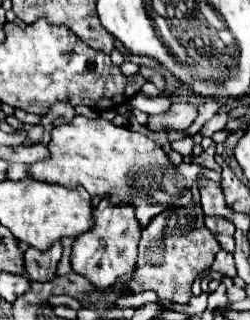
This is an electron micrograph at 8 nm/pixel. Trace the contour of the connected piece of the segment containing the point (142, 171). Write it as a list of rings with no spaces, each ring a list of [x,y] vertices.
[[[74,116],[70,120],[56,118],[52,124],[54,124],[52,140],[48,144],[50,158],[30,164],[28,166],[30,178],[40,182],[62,184],[68,188],[76,188],[76,184],[80,184],[88,194],[108,198],[112,204],[132,204],[136,220],[142,230],[162,210],[186,206],[190,202],[190,188],[194,186],[194,180],[200,176],[202,166],[198,164],[174,166],[154,140],[150,140],[144,134],[130,132],[124,126],[116,126],[114,122],[108,122],[104,118],[96,120],[88,120],[84,116]]]

